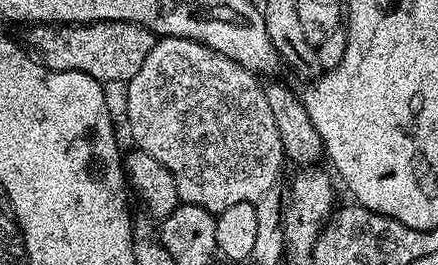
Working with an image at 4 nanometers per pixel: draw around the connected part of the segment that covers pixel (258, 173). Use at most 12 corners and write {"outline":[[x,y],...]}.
{"outline":[[162,36],[125,83],[133,145],[215,216],[284,163],[234,62]]}

